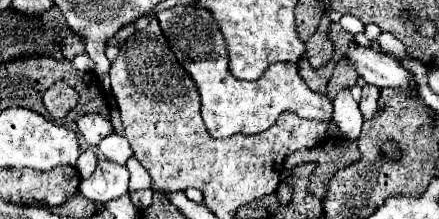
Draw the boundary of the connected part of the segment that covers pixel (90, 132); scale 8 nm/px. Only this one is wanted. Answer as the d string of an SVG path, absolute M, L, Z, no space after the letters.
M84 114L76 118L76 126L80 130L80 134L84 136L84 140L92 146L96 146L104 136L112 134L112 124L110 120L106 120L100 114Z

